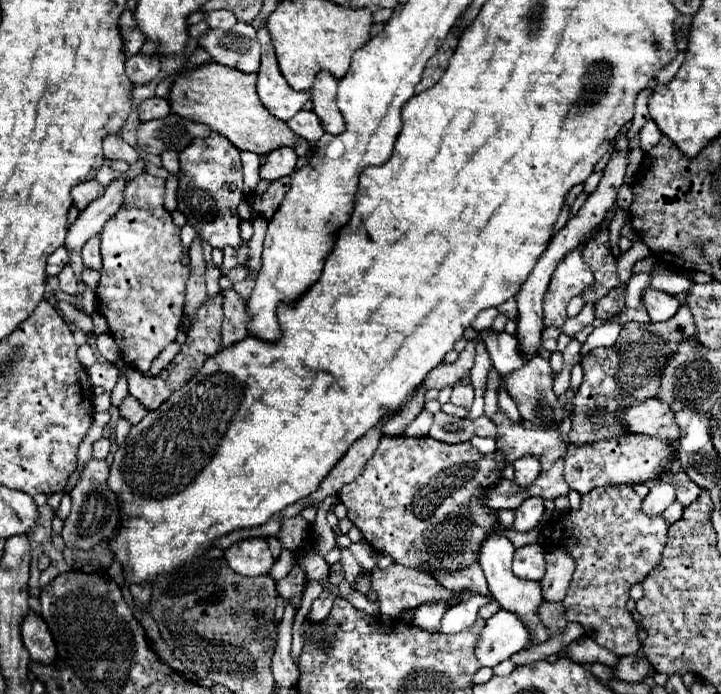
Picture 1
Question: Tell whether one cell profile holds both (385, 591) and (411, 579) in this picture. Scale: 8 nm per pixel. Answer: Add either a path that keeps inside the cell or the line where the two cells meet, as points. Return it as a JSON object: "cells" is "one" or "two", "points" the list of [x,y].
{"cells":"one","points":[[398,587]]}

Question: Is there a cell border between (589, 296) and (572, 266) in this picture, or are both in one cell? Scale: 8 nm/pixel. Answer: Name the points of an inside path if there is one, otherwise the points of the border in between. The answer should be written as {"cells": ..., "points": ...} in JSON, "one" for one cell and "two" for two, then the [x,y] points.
{"cells":"two","points":[[581,247],[582,260],[595,274],[594,286],[581,295]]}

